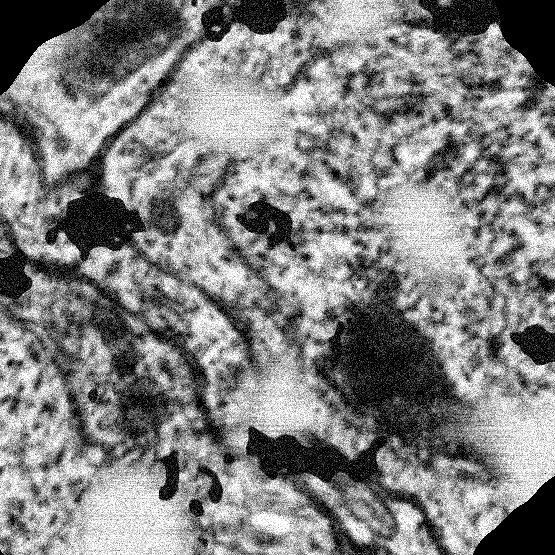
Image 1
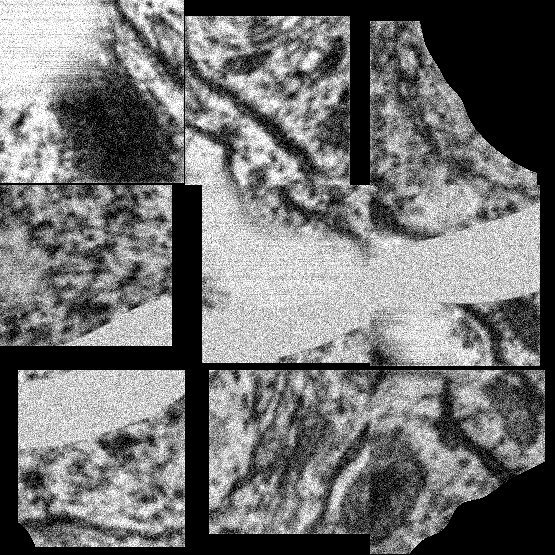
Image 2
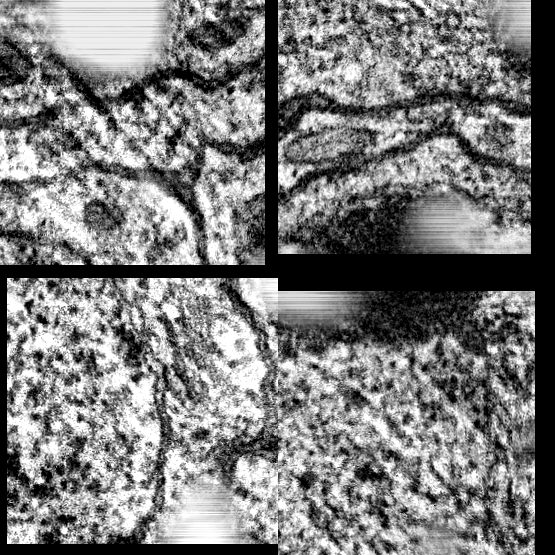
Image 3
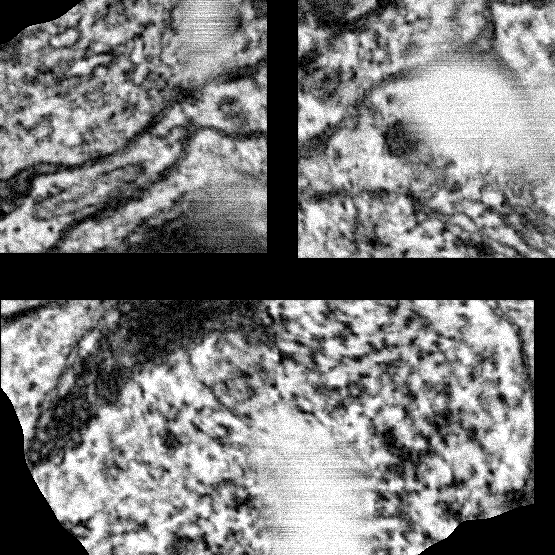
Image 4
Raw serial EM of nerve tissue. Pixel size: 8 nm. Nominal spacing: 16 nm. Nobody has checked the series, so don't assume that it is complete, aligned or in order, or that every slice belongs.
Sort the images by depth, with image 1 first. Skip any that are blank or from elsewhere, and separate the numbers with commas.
1, 3, 4, 2

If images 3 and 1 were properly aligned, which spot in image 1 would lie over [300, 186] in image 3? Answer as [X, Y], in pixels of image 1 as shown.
[402, 495]

